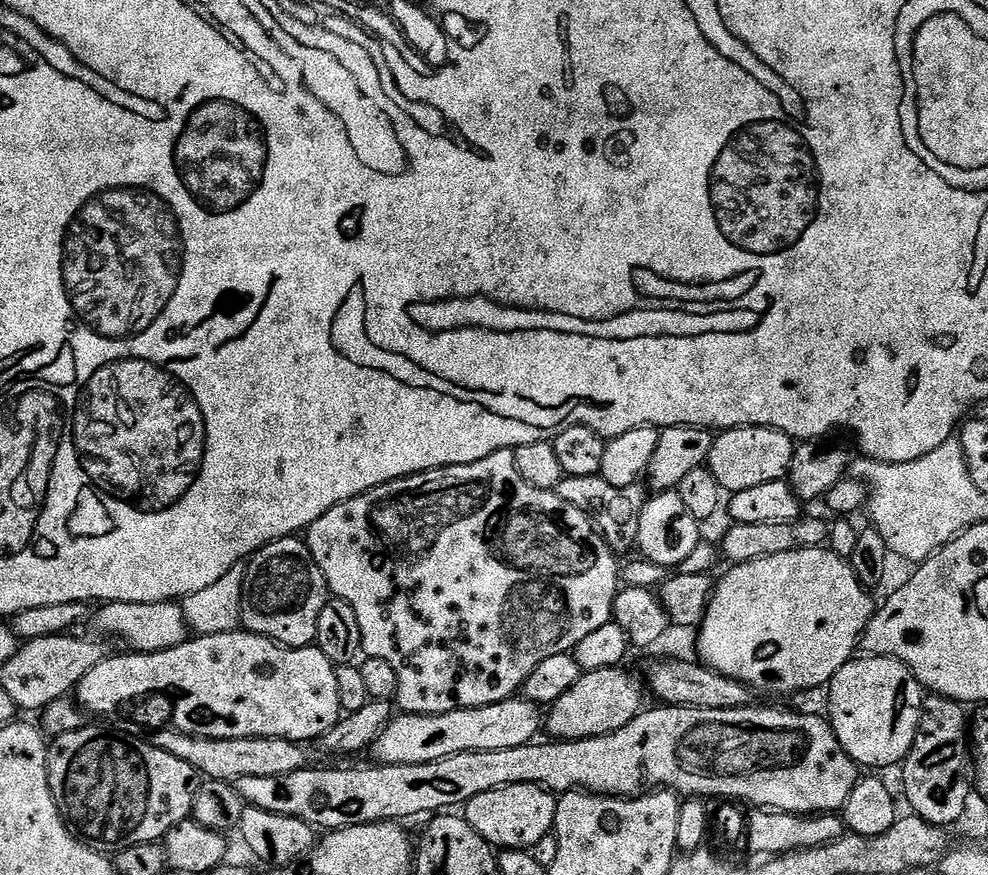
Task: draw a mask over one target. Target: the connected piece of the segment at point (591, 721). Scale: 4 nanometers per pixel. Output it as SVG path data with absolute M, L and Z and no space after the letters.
M627 667L607 668L606 670L594 670L580 675L578 682L558 698L558 702L550 705L546 712L546 732L549 732L551 739L556 742L565 740L585 740L595 736L605 736L614 730L622 730L626 722L630 722L645 707L644 696L646 697L646 688L632 672L627 672Z

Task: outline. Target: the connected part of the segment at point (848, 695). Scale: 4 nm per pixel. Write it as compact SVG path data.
M861 655L859 658L849 660L846 666L842 666L842 670L838 670L838 674L834 674L832 681L826 685L827 692L826 719L831 724L844 752L850 754L855 764L859 764L864 770L880 770L876 768L903 765L905 758L908 757L908 751L914 746L914 738L926 699L925 689L918 683L907 664L892 656Z

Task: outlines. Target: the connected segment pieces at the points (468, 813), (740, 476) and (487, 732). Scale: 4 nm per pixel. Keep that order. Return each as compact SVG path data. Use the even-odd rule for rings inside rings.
M511 784L498 790L486 790L463 805L462 815L468 825L493 849L532 849L556 827L557 797L538 784Z
M725 428L713 439L706 467L718 478L721 489L731 494L751 490L766 482L778 482L787 477L790 462L796 453L797 441L782 430L773 428Z
M523 698L503 700L490 706L477 708L459 708L446 714L433 716L409 716L407 714L393 715L380 730L379 736L372 741L370 752L377 756L380 764L425 764L438 762L442 758L450 758L463 752L481 752L482 750L510 750L510 746L522 746L533 743L536 736L542 732L542 712L537 705Z

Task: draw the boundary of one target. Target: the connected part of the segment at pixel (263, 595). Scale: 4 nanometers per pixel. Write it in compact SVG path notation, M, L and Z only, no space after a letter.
M300 538L276 540L247 561L242 586L243 627L285 648L307 648L315 641L318 614L329 599L328 584Z

